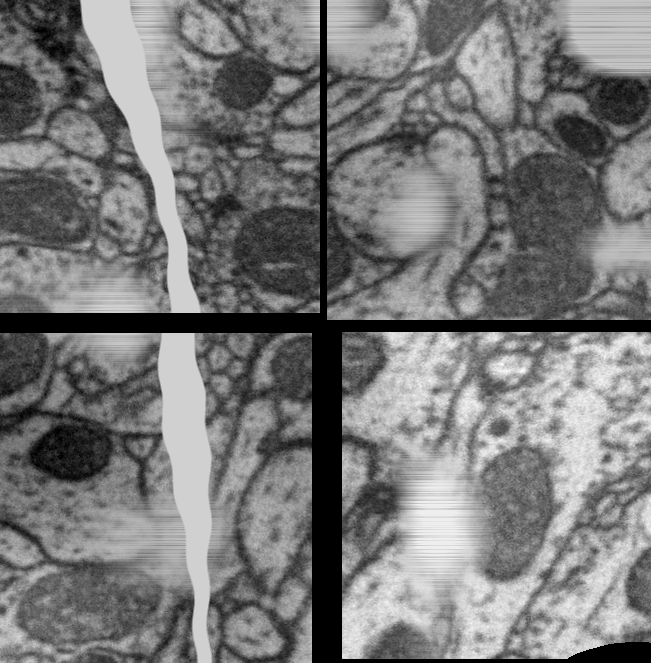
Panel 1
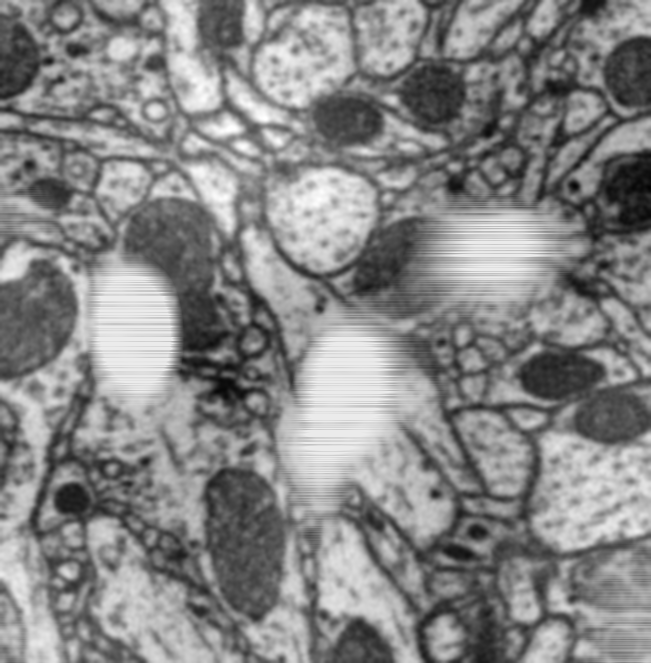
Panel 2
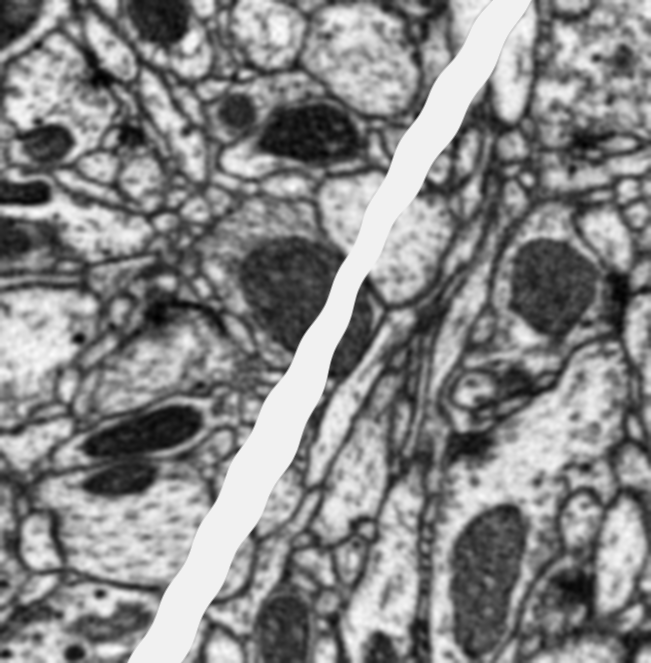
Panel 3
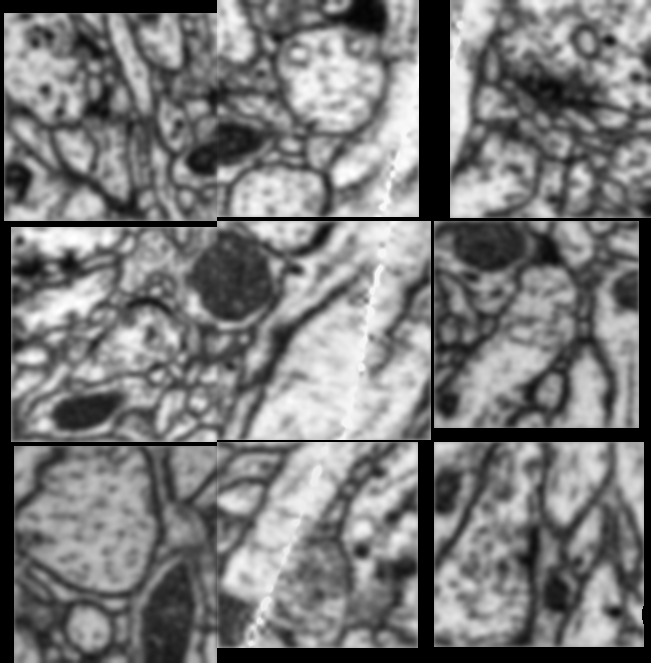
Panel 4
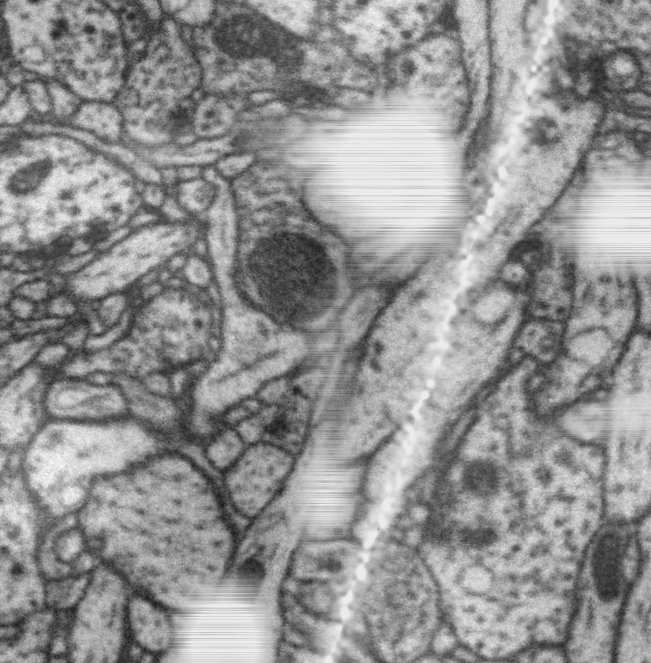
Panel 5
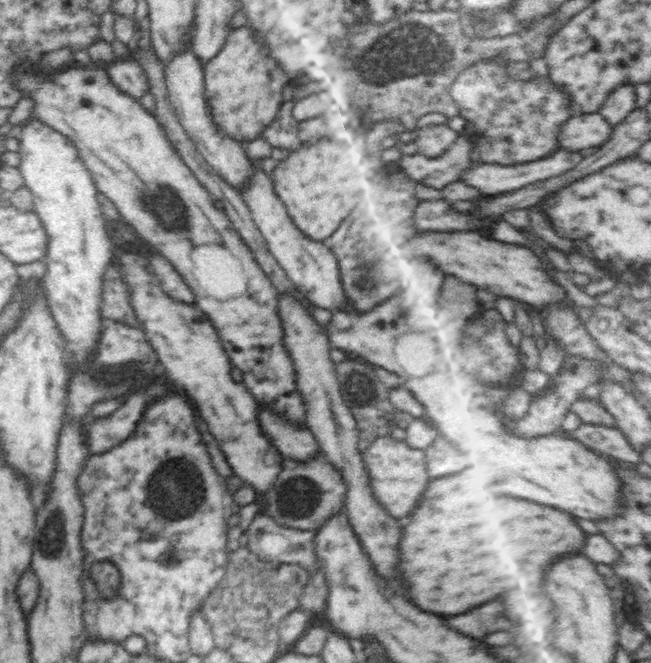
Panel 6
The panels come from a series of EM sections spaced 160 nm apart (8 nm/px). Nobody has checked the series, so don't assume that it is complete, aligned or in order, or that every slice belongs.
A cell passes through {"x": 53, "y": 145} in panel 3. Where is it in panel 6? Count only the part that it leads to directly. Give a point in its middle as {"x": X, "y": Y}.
{"x": 638, "y": 29}

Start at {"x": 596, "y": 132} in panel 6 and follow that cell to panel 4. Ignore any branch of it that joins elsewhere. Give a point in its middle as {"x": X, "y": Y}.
{"x": 77, "y": 150}

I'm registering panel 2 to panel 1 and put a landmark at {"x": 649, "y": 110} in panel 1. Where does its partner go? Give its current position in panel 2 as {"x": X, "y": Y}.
{"x": 56, "y": 179}

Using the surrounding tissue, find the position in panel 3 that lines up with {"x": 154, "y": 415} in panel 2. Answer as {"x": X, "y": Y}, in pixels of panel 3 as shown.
{"x": 568, "y": 439}

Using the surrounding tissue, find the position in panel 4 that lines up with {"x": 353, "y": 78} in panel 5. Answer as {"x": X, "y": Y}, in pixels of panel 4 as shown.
{"x": 262, "y": 75}

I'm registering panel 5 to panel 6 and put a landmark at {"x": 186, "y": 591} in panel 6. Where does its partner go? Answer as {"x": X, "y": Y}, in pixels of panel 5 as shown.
{"x": 462, "y": 572}

